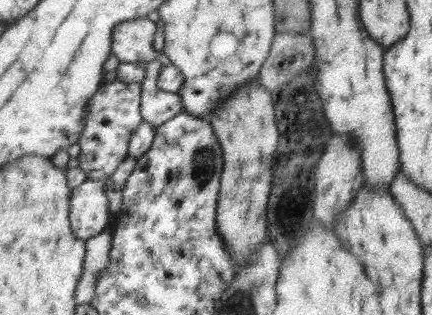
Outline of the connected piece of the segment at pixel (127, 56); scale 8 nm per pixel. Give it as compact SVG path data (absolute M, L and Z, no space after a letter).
M147 17L120 22L112 32L111 54L126 63L154 60L156 28L156 23Z

